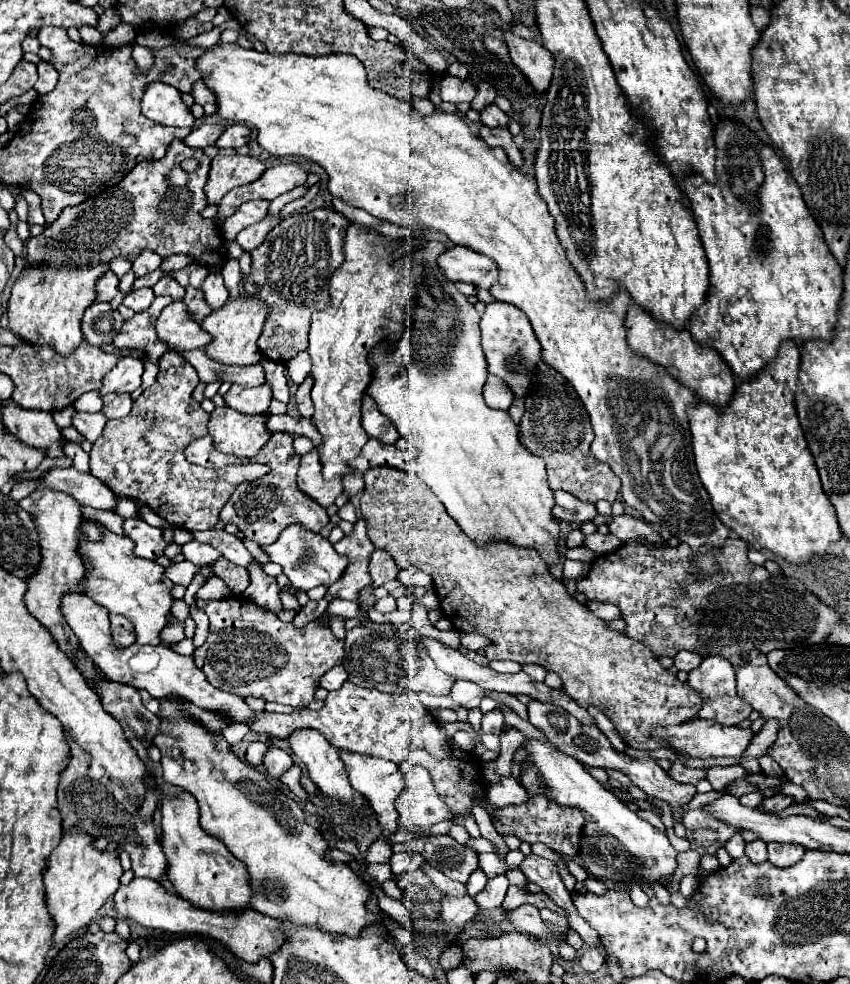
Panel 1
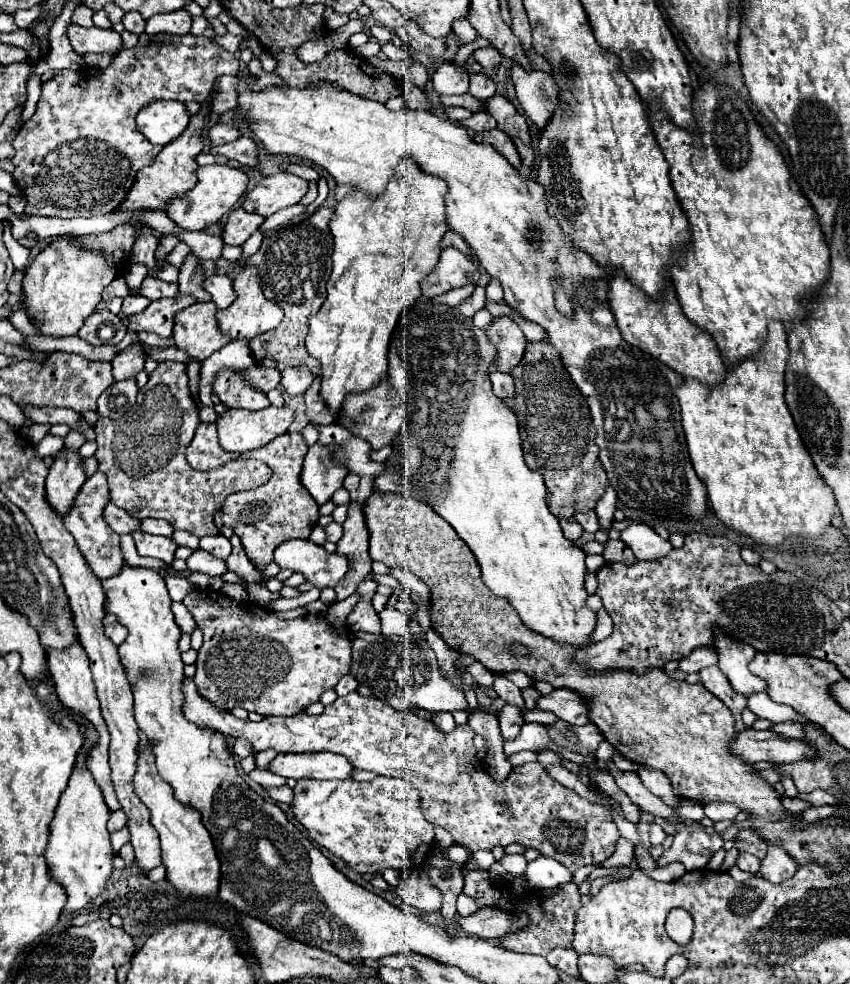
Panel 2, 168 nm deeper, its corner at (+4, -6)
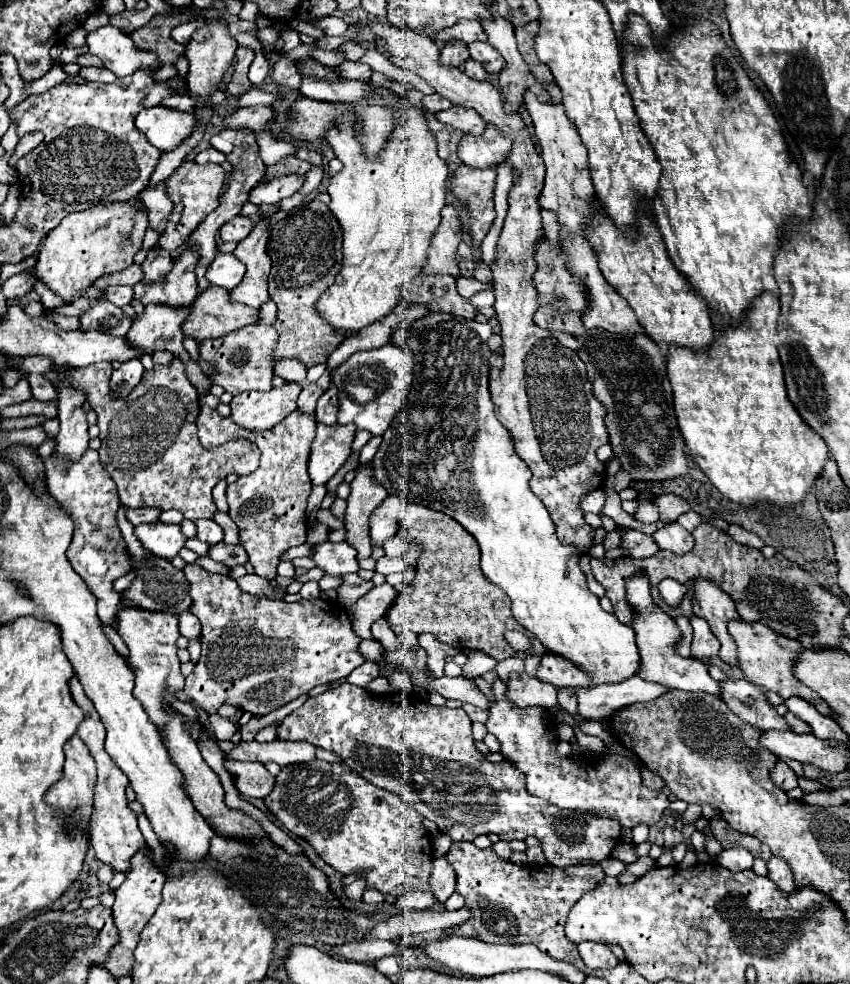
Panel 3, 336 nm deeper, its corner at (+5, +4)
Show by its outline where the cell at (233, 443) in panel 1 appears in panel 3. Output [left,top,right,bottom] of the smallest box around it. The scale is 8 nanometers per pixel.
[230,382,300,430]

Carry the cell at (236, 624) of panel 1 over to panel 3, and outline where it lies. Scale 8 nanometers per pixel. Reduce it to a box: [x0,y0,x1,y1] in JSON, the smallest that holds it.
[184,564,364,716]

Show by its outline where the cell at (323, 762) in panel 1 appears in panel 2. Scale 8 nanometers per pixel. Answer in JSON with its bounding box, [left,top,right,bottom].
[291,776,435,874]

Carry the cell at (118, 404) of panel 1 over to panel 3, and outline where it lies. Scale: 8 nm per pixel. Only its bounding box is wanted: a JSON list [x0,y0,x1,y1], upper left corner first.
[114,358,144,386]

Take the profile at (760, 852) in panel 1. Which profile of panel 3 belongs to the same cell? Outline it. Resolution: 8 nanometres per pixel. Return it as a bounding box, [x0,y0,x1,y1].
[716,846,754,872]

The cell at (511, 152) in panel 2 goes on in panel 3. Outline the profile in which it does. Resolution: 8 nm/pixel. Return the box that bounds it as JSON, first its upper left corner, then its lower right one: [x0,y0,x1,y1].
[458,124,512,168]

